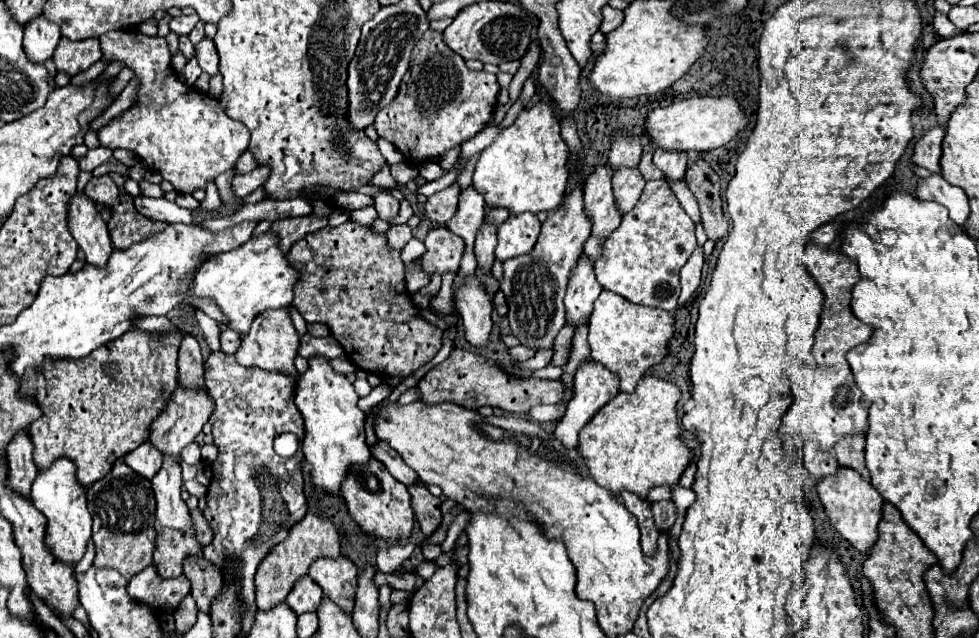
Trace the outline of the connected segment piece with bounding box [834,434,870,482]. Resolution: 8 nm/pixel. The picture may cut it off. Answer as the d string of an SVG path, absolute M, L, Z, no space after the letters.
M864 434L848 436L848 438L840 440L834 446L834 456L836 456L840 468L852 468L852 470L860 472L860 476L864 480L870 482L870 472L864 462Z

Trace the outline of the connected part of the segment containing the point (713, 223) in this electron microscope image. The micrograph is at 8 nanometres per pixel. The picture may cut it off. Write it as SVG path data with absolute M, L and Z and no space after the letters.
M698 158L694 164L688 166L686 184L698 200L702 212L702 226L708 240L722 240L728 234L728 220L722 212L718 174L702 158Z

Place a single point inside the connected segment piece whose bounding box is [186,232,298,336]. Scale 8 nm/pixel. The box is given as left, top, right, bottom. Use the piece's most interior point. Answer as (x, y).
(246, 281)

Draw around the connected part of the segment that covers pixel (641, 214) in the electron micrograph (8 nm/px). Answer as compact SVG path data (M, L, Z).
M666 180L646 182L638 204L622 216L622 224L604 242L604 252L594 266L602 288L620 294L634 304L676 310L680 296L678 272L696 248L696 224L682 210Z

